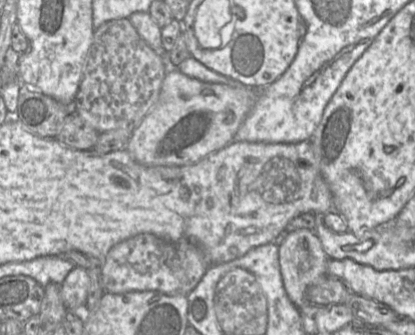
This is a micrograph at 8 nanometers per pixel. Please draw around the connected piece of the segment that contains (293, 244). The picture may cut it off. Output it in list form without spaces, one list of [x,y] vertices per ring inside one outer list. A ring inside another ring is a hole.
[[[297,229],[279,244],[279,263],[283,284],[293,304],[301,309],[308,305],[306,290],[318,278],[327,275],[329,257],[313,230]]]

